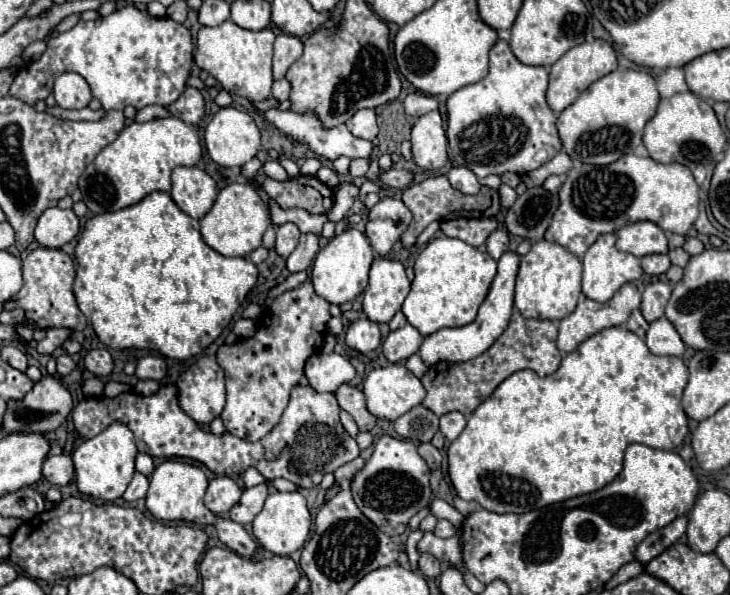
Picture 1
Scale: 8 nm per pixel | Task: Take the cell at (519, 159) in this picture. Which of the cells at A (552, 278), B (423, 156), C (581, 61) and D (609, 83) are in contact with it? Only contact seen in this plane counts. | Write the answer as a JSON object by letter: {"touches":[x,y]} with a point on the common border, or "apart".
{"A":"apart","B":{"touches":[447,140]},"C":{"touches":[546,92]},"D":{"touches":[559,133]}}

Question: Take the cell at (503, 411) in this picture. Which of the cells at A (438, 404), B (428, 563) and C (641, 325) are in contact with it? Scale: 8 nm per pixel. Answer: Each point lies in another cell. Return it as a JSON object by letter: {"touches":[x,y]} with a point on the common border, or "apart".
{"A":{"touches":[512,374]},"B":"apart","C":{"touches":[633,332]}}

